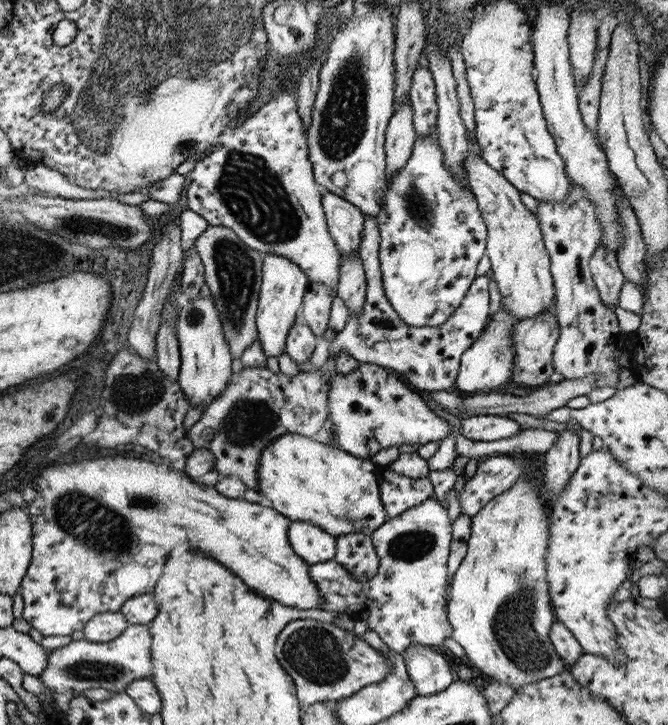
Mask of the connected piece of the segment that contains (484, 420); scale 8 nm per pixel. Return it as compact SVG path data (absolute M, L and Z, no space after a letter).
M471 416L460 420L459 437L471 441L495 441L519 435L522 431L517 422L505 416Z

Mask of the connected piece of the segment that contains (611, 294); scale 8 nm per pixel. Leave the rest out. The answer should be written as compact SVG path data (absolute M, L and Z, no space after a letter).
M597 245L589 261L589 270L597 287L600 303L614 310L625 279L619 270L616 254L609 252L603 245Z

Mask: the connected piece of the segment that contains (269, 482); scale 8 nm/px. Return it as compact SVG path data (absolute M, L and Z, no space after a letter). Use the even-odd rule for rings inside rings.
M283 434L275 438L273 444L267 444L261 452L256 466L258 492L263 501L290 522L307 522L316 524L322 531L333 538L359 531L368 537L380 524L388 519L381 505L378 480L375 476L377 466L369 459L360 459L337 446L327 446L316 437L301 436L301 434Z

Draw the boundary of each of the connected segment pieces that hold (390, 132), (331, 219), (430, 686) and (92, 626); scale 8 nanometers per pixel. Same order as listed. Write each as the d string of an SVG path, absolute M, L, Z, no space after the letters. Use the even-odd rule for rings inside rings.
M403 101L394 106L384 130L384 153L386 182L391 182L394 172L397 172L409 158L413 143L416 141L413 128L413 109L410 102Z
M327 191L321 197L329 235L333 239L341 257L357 255L361 240L364 216L362 212L343 197Z
M413 643L405 648L401 656L404 662L404 670L417 691L416 696L437 694L437 692L445 690L455 679L455 675L453 672L449 671L447 662L443 659L438 648L433 650L430 646Z
M119 611L97 613L84 624L83 639L94 643L109 642L123 633L127 625Z

